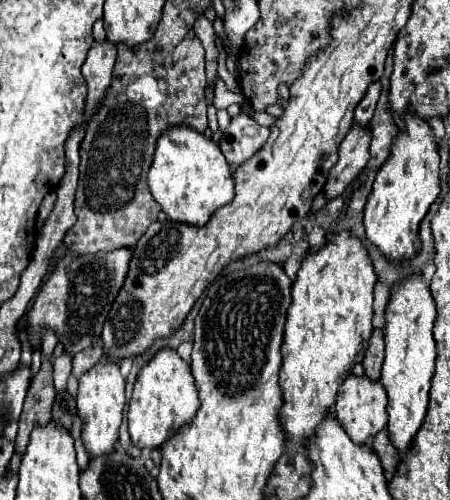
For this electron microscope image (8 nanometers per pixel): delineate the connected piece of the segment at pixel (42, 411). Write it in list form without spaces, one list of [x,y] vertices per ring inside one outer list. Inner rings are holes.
[[[44,358],[40,372],[32,378],[30,390],[26,394],[20,426],[18,426],[18,442],[16,442],[16,454],[24,454],[28,446],[28,438],[34,426],[48,424],[50,410],[54,402],[54,384],[52,384],[52,364]]]

